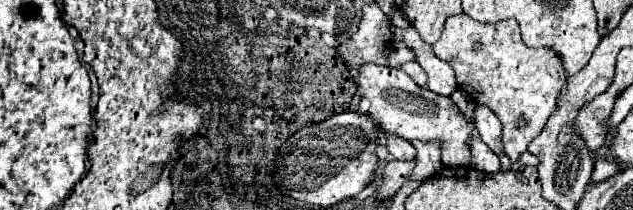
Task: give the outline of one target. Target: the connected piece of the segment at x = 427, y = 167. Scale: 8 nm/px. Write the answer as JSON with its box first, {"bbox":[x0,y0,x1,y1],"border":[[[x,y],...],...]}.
{"bbox":[410,139,442,179],"border":[[[414,139],[412,145],[416,147],[418,167],[414,167],[414,175],[410,175],[410,179],[422,179],[422,175],[438,173],[442,169],[438,139],[434,139],[434,141],[418,141],[418,139]]]}

